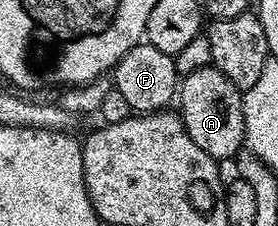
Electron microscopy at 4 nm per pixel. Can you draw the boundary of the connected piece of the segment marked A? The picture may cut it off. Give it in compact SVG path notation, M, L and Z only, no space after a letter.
M210 65L182 75L177 87L177 113L185 124L185 132L201 152L209 152L217 160L234 159L244 149L245 116L243 91L239 90L217 67Z

